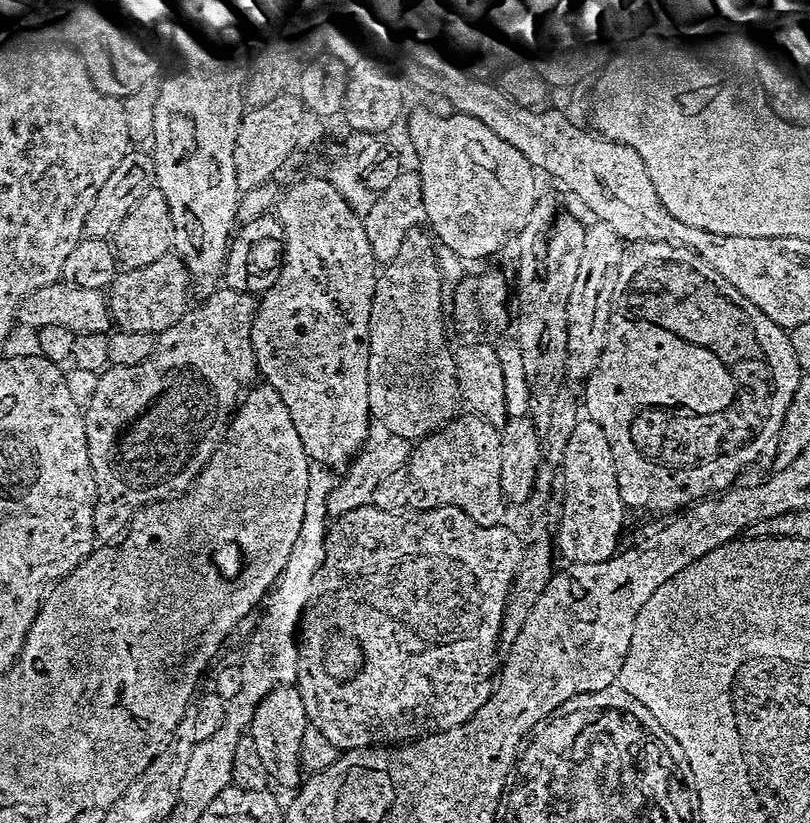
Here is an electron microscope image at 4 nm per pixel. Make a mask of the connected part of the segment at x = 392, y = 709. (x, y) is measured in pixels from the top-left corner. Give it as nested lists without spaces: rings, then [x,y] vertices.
[[[348,510],[331,521],[326,538],[326,548],[322,554],[320,572],[316,575],[315,591],[312,593],[312,602],[308,607],[308,619],[306,621],[306,639],[308,641],[308,659],[305,665],[305,681],[302,685],[302,696],[308,705],[308,711],[312,714],[315,727],[326,730],[326,734],[340,748],[345,750],[376,750],[381,746],[396,746],[401,742],[411,742],[420,740],[424,736],[430,736],[433,732],[453,732],[458,730],[458,726],[466,726],[474,714],[478,714],[484,708],[486,695],[484,696],[484,678],[488,671],[488,648],[491,642],[491,630],[495,626],[496,607],[499,604],[500,592],[503,590],[504,583],[511,574],[511,567],[515,564],[517,537],[511,536],[507,532],[507,527],[483,528],[474,526],[466,518],[462,518],[453,512],[429,512],[427,516],[412,516],[411,518],[385,518],[376,516],[367,510]]]

